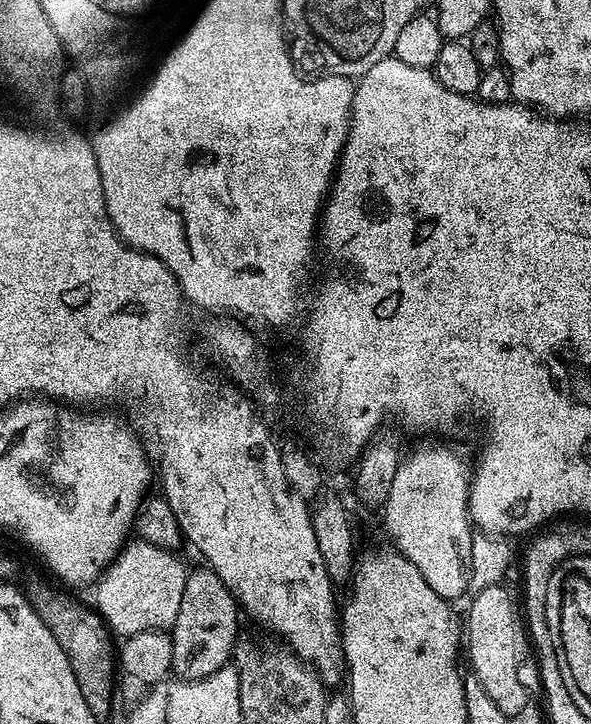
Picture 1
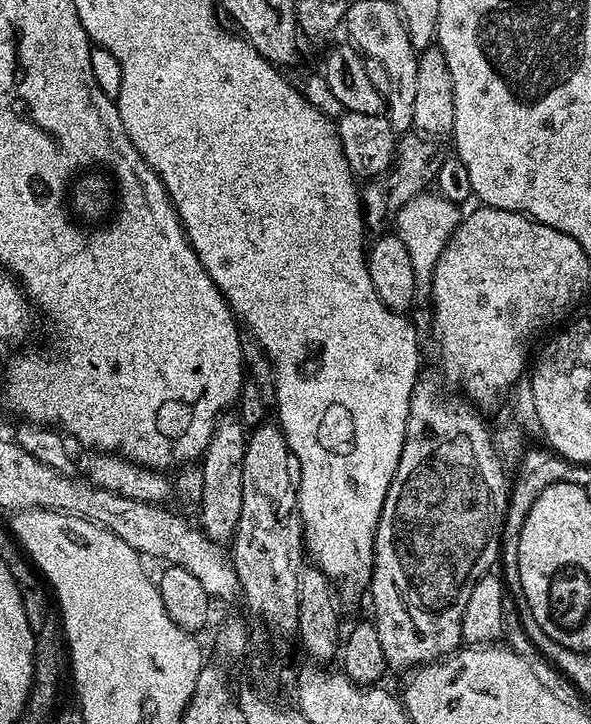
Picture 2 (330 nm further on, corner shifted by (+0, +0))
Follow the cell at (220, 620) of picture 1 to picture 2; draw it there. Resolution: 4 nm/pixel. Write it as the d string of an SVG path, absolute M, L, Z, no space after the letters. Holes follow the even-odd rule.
M224 414L217 419L216 427L202 457L203 487L199 527L215 544L224 546L236 535L238 518L242 514L242 458L246 454L249 433L243 422L235 415Z

